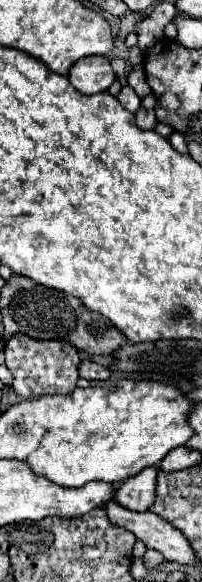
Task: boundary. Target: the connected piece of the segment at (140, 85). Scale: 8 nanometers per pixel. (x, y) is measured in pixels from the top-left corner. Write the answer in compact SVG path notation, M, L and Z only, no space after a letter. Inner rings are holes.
M141 64L133 66L133 70L127 74L127 84L137 92L139 98L145 98L145 96L151 94L151 88L149 88L149 84L145 80L145 70L141 68Z

